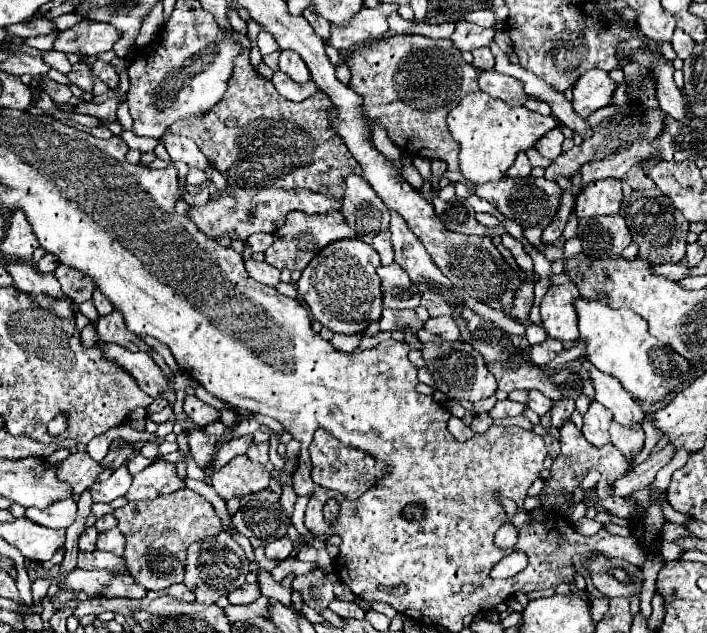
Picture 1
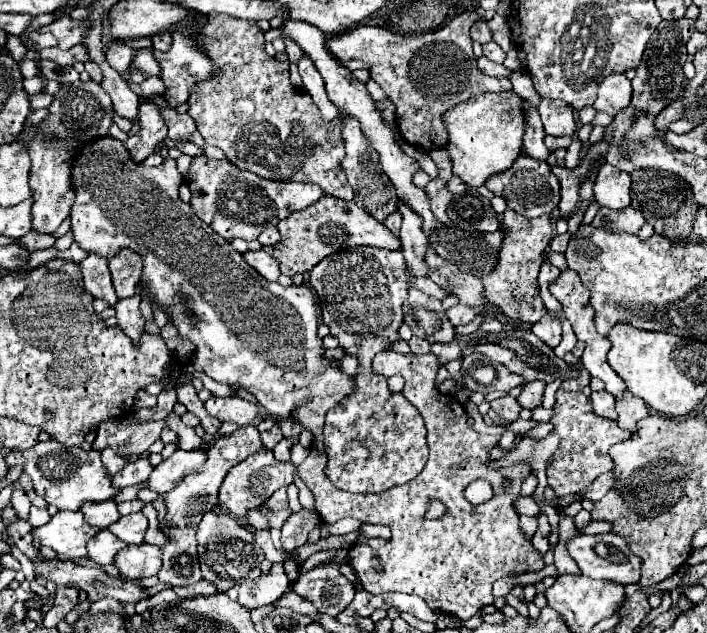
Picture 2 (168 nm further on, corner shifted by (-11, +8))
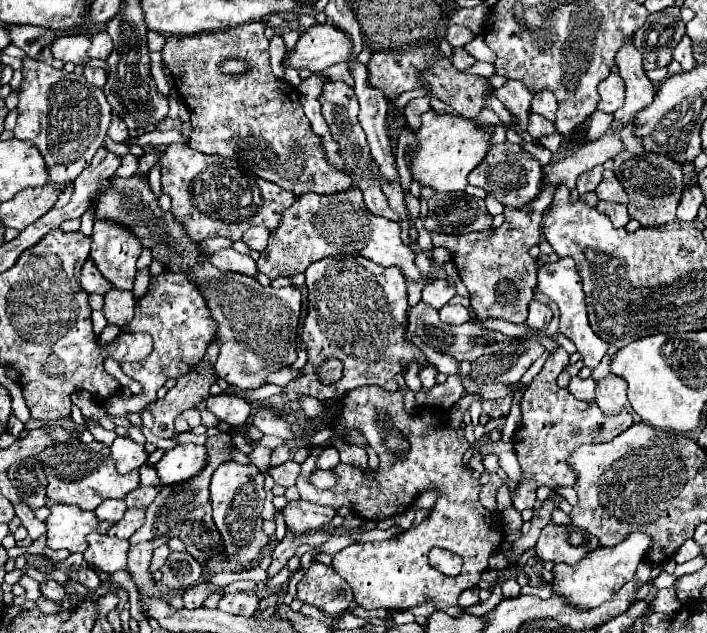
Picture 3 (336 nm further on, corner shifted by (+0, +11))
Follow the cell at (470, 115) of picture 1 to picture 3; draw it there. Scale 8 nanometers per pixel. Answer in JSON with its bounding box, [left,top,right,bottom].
[412,110,492,192]

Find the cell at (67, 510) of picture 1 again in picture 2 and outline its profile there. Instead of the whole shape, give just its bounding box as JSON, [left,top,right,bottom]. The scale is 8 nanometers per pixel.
[81,501,121,527]

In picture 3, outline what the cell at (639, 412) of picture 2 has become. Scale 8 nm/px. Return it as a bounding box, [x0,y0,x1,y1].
[596,374,626,416]

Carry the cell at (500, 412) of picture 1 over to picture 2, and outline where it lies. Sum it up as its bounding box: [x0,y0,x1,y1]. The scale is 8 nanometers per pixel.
[491,395,521,423]

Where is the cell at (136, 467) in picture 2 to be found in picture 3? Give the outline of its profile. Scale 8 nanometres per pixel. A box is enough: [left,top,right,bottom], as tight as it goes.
[110,436,148,474]

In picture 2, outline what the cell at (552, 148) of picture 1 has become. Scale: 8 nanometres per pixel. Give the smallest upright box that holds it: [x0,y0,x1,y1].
[537,99,575,137]

